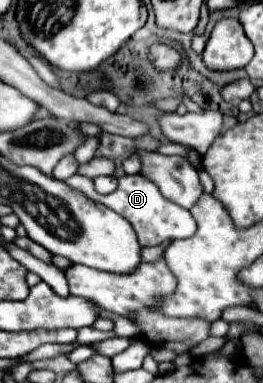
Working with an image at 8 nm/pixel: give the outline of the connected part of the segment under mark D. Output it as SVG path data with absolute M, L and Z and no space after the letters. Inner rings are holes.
M75 174L75 176L67 178L65 182L67 182L69 186L73 186L73 188L85 192L91 200L103 202L107 208L111 208L113 212L117 212L117 214L121 214L125 220L129 220L131 226L135 228L137 238L139 238L139 244L141 244L143 248L159 246L159 244L163 244L167 238L173 238L173 236L193 236L195 230L197 230L197 224L195 224L191 212L185 210L185 208L179 208L177 204L173 204L171 200L167 200L167 198L159 192L157 184L155 184L153 180L149 180L149 178L145 178L143 174L133 174L133 176L123 174L123 176L119 178L117 190L111 192L111 194L107 194L107 196L101 196L101 194L95 192L91 178L85 178L85 176Z

